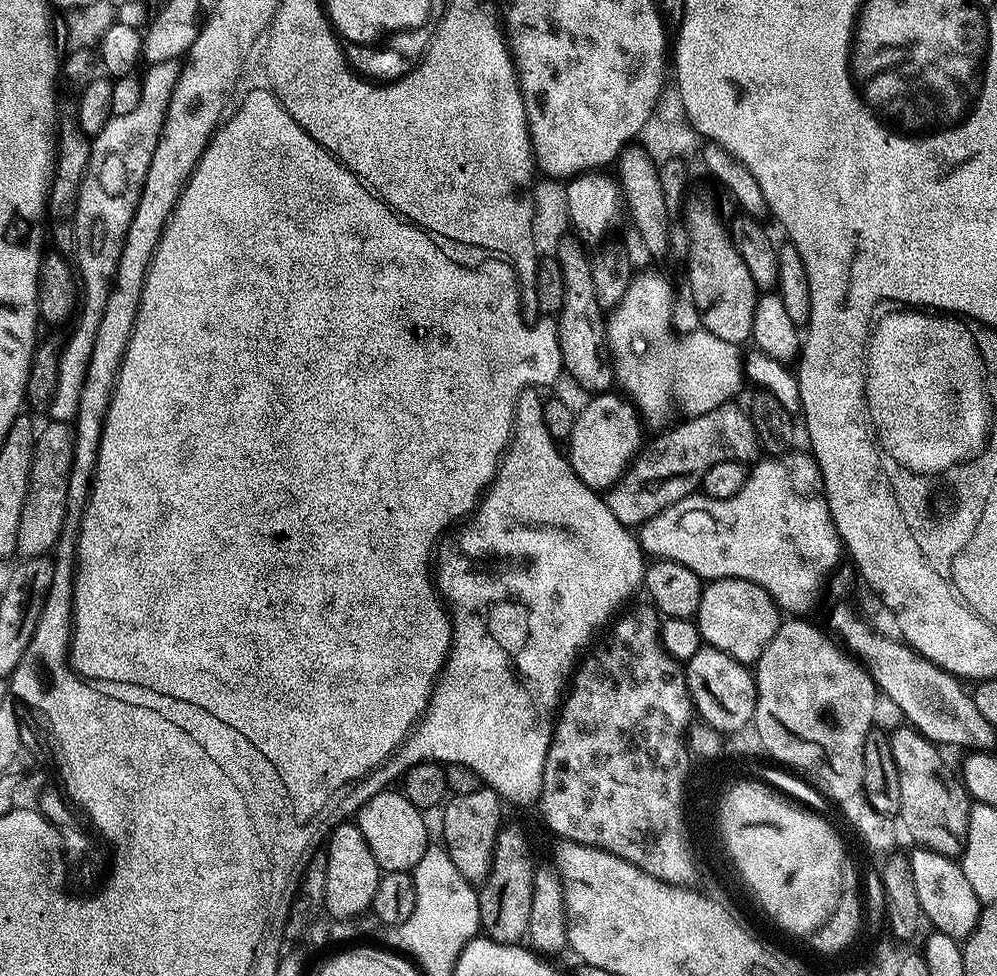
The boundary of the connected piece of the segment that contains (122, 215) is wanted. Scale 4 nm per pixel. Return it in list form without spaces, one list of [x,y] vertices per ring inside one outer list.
[[[180,60],[151,65],[147,69],[148,73],[143,73],[142,99],[135,110],[131,114],[111,116],[104,129],[92,140],[92,153],[80,187],[74,221],[74,268],[82,285],[82,307],[71,325],[72,333],[64,349],[61,347],[58,352],[58,386],[54,390],[52,405],[46,410],[52,420],[75,421],[76,413],[80,410],[82,386],[86,382],[90,358],[94,354],[94,338],[112,293],[112,283],[116,280],[126,234],[144,189],[154,146],[158,146],[158,138],[166,122],[166,110],[172,101],[172,91],[178,86],[181,67]]]

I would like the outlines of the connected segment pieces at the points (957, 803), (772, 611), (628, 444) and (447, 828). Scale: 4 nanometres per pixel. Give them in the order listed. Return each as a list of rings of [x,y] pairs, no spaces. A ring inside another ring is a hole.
[[[903,727],[894,729],[888,736],[894,766],[898,770],[899,819],[904,819],[917,845],[933,848],[944,856],[959,857],[964,851],[964,841],[968,839],[968,819],[973,801],[964,788],[963,779],[944,761],[940,753],[943,751],[917,728]]]
[[[738,578],[714,580],[705,583],[702,602],[695,614],[700,639],[707,647],[717,648],[739,664],[755,665],[756,659],[766,650],[770,638],[780,629],[781,609],[776,607],[774,598],[762,586]]]
[[[607,392],[591,397],[591,401],[577,411],[574,430],[566,446],[566,455],[578,478],[586,487],[599,492],[612,488],[626,474],[645,443],[641,413],[631,399],[620,396]]]
[[[487,786],[474,790],[474,794],[453,795],[443,805],[444,839],[442,843],[444,849],[448,851],[454,866],[458,866],[462,876],[474,886],[479,885],[488,877],[488,871],[492,865],[492,851],[496,845],[496,835],[502,827],[500,807],[502,807],[500,795]]]

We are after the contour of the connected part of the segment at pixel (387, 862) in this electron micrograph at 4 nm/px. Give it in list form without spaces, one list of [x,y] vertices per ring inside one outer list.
[[[400,790],[374,794],[374,798],[370,798],[370,802],[366,802],[366,806],[362,806],[362,810],[355,813],[354,823],[362,830],[362,838],[366,838],[366,846],[370,846],[370,854],[374,854],[381,873],[411,872],[418,866],[418,858],[426,854],[430,843],[423,811],[416,808],[414,802],[405,798],[403,791]]]

